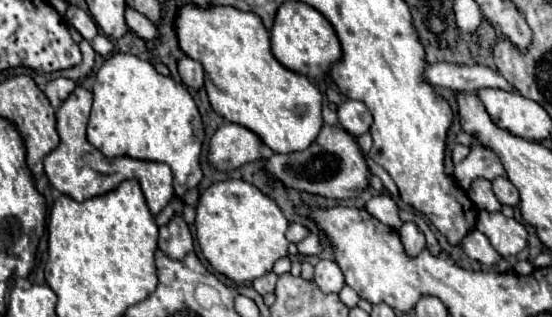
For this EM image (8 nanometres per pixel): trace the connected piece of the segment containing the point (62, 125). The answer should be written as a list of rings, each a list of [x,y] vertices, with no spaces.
[[[77,87],[65,99],[65,103],[57,109],[57,133],[59,133],[61,141],[59,141],[59,147],[53,149],[45,157],[45,173],[51,181],[51,185],[59,193],[73,197],[75,201],[87,201],[87,199],[93,199],[93,197],[113,191],[121,181],[135,179],[141,185],[141,191],[147,199],[149,211],[153,215],[161,213],[165,209],[165,205],[173,199],[173,173],[171,173],[169,165],[139,161],[139,159],[131,159],[131,157],[109,159],[101,151],[97,151],[87,141],[87,135],[85,135],[85,129],[89,123],[89,113],[91,113],[91,103],[93,103],[93,95],[87,89]]]

